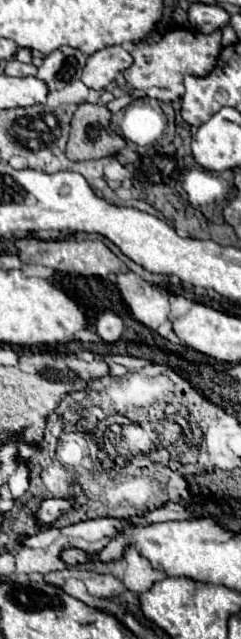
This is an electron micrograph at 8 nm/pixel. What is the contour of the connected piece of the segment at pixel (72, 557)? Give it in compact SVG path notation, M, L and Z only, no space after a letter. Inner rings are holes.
M66 549L66 551L62 553L62 559L64 559L66 563L70 563L70 565L76 565L76 563L86 561L86 553L80 551L80 549Z

